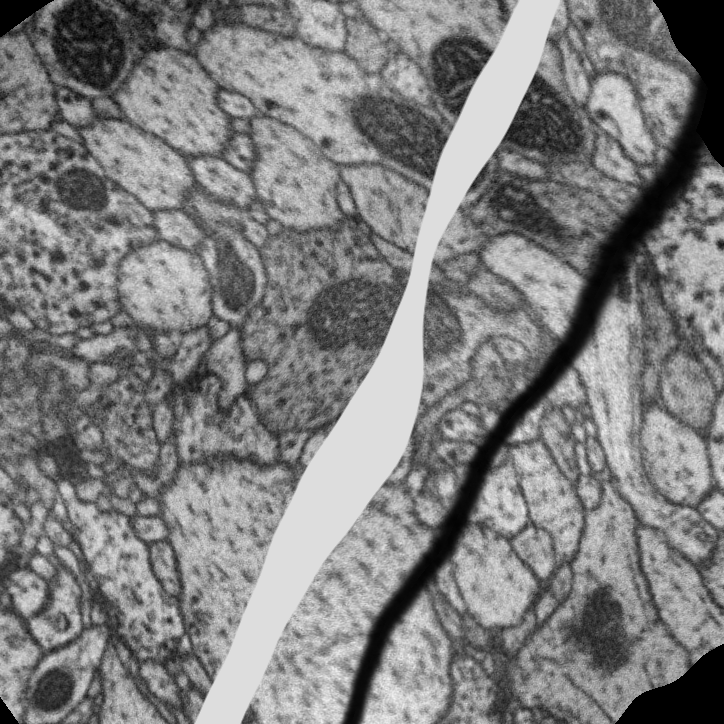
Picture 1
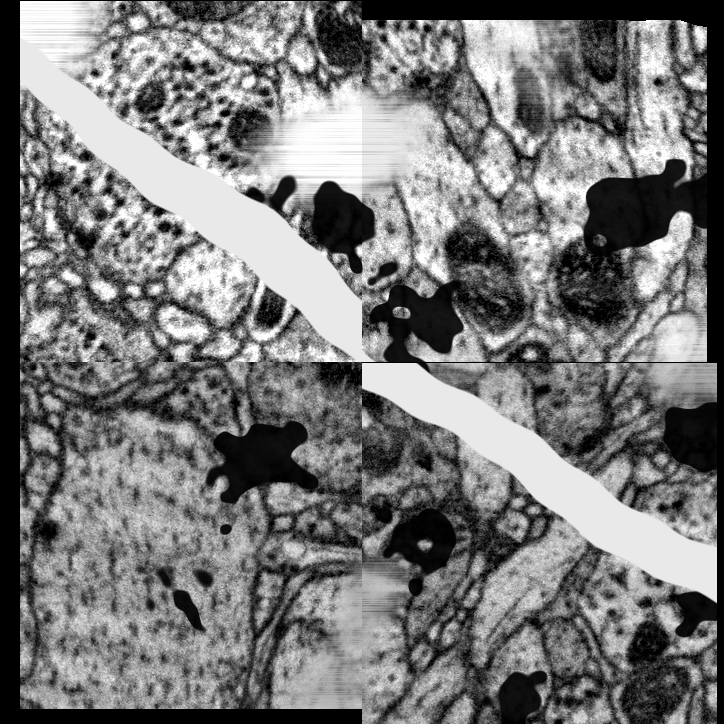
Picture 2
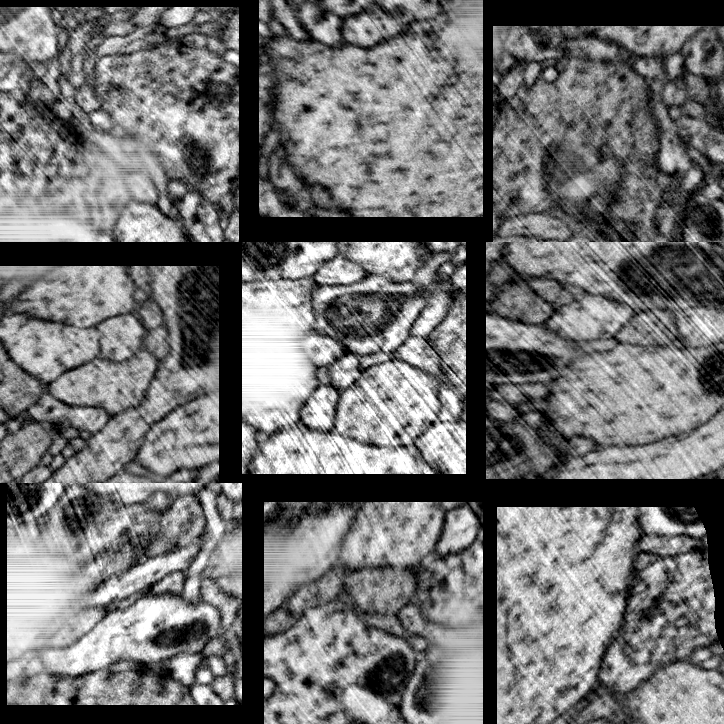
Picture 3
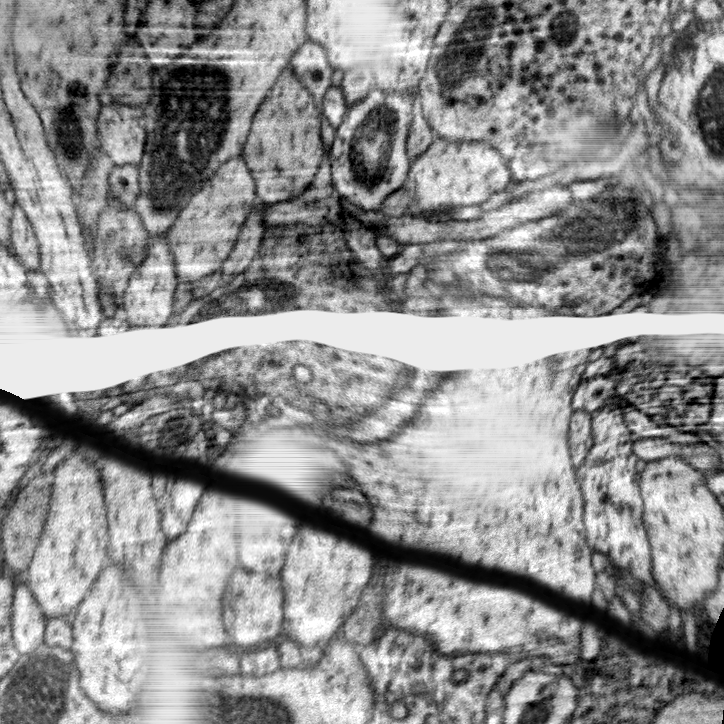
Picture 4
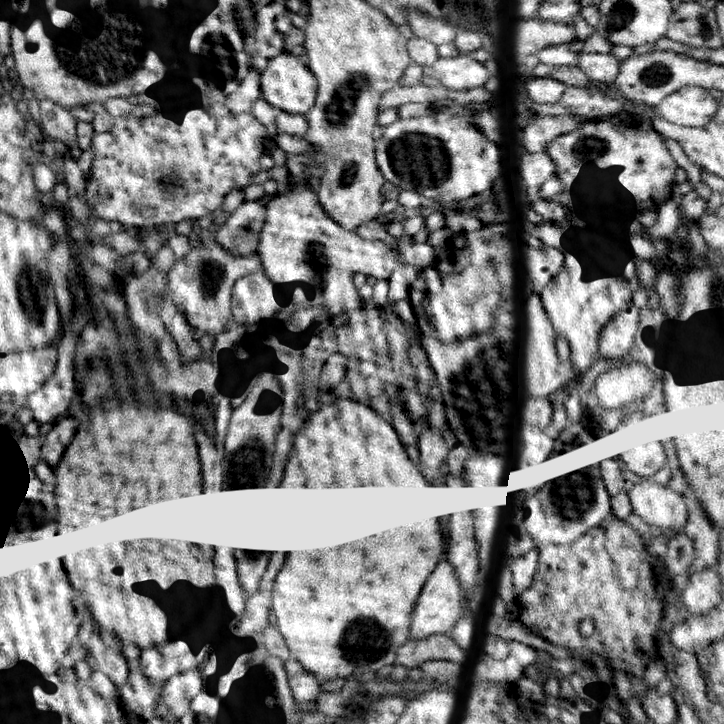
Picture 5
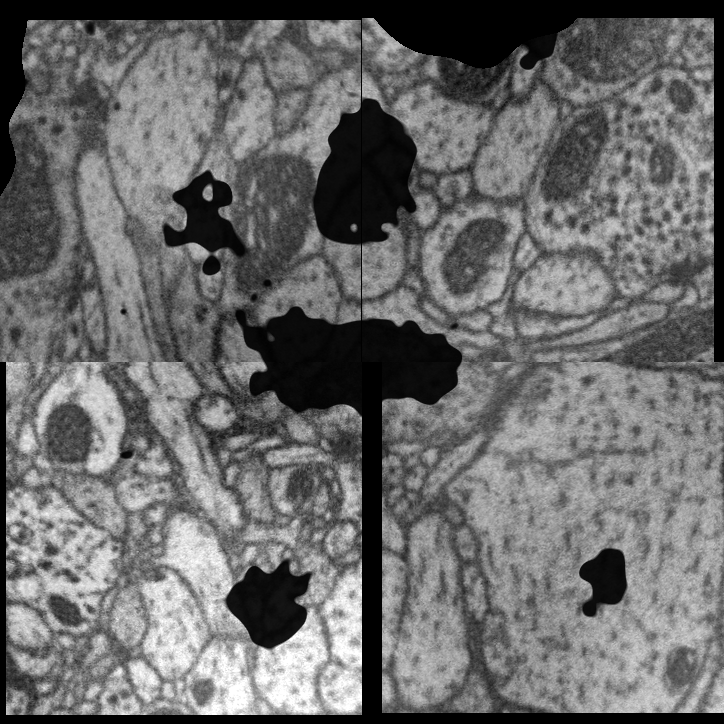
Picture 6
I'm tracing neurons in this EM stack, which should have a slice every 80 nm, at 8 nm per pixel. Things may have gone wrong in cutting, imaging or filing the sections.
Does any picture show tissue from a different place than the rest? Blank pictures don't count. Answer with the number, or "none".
5

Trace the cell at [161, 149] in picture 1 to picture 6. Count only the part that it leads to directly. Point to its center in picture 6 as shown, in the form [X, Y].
[522, 131]

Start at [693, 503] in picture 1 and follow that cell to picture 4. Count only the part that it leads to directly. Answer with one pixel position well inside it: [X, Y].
[71, 550]

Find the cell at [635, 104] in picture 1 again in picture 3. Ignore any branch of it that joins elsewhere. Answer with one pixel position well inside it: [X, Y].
[150, 629]

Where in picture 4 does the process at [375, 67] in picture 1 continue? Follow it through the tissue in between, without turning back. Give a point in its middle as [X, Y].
[130, 84]

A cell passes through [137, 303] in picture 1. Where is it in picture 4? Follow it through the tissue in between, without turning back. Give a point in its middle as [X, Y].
[447, 174]

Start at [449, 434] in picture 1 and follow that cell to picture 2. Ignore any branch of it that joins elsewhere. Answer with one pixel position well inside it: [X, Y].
[361, 525]

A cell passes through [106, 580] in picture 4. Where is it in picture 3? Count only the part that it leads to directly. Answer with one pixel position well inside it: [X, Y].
[193, 434]

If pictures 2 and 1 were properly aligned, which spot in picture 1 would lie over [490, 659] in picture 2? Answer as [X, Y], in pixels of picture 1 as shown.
[637, 458]

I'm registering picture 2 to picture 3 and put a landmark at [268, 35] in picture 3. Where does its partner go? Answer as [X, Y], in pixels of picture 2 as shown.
[49, 385]

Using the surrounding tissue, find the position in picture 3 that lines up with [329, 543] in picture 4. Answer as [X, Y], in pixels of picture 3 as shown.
[58, 301]

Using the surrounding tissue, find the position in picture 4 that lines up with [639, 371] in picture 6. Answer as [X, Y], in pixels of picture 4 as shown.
[503, 296]

